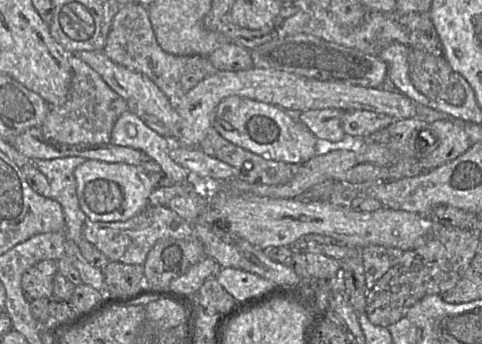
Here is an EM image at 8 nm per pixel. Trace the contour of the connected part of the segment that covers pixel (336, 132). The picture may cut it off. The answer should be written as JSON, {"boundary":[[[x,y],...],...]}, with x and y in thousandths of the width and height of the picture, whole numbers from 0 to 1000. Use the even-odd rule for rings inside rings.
{"boundary":[[[678,314],[635,320],[610,334],[614,334],[614,343],[639,369],[660,404],[701,413],[716,392],[707,363],[714,326],[714,320],[701,314]]]}

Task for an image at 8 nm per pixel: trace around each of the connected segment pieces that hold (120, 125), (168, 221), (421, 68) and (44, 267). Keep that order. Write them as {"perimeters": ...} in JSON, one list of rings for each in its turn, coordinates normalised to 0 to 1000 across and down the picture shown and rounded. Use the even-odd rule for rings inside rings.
{"perimeters":[[[[270,320],[259,323],[241,352],[228,416],[272,427],[303,445],[334,485],[336,500],[361,529],[386,526],[392,497],[361,471],[351,445],[361,410],[309,372]]],[[[344,596],[305,599],[263,642],[193,645],[178,637],[170,686],[212,733],[226,759],[297,770],[307,733],[334,695],[409,692],[405,663]]],[[[849,140],[849,218],[861,256],[902,294],[956,305],[965,265],[944,209],[919,160],[905,163],[880,145]]],[[[89,756],[58,782],[46,802],[46,840],[58,875],[110,863],[110,811],[120,791],[116,756]]]]}

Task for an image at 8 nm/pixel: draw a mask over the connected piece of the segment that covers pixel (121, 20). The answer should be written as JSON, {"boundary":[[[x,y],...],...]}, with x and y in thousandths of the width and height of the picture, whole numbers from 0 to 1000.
{"boundary":[[[282,9],[257,15],[241,38],[214,148],[234,180],[301,215],[361,311],[392,262],[452,206],[429,163],[371,163],[342,151],[324,116],[305,20]]]}

